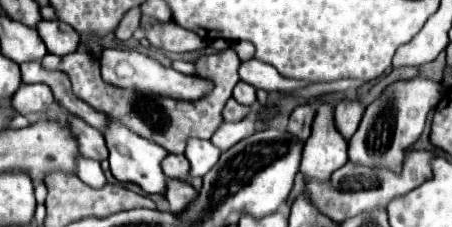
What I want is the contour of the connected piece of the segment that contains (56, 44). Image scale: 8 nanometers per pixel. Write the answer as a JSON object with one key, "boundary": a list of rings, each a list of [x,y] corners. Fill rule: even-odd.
{"boundary":[[[41,21],[41,25],[37,25],[39,37],[43,39],[43,43],[47,45],[47,51],[53,55],[69,55],[73,51],[79,49],[79,35],[77,31],[61,21]]]}

